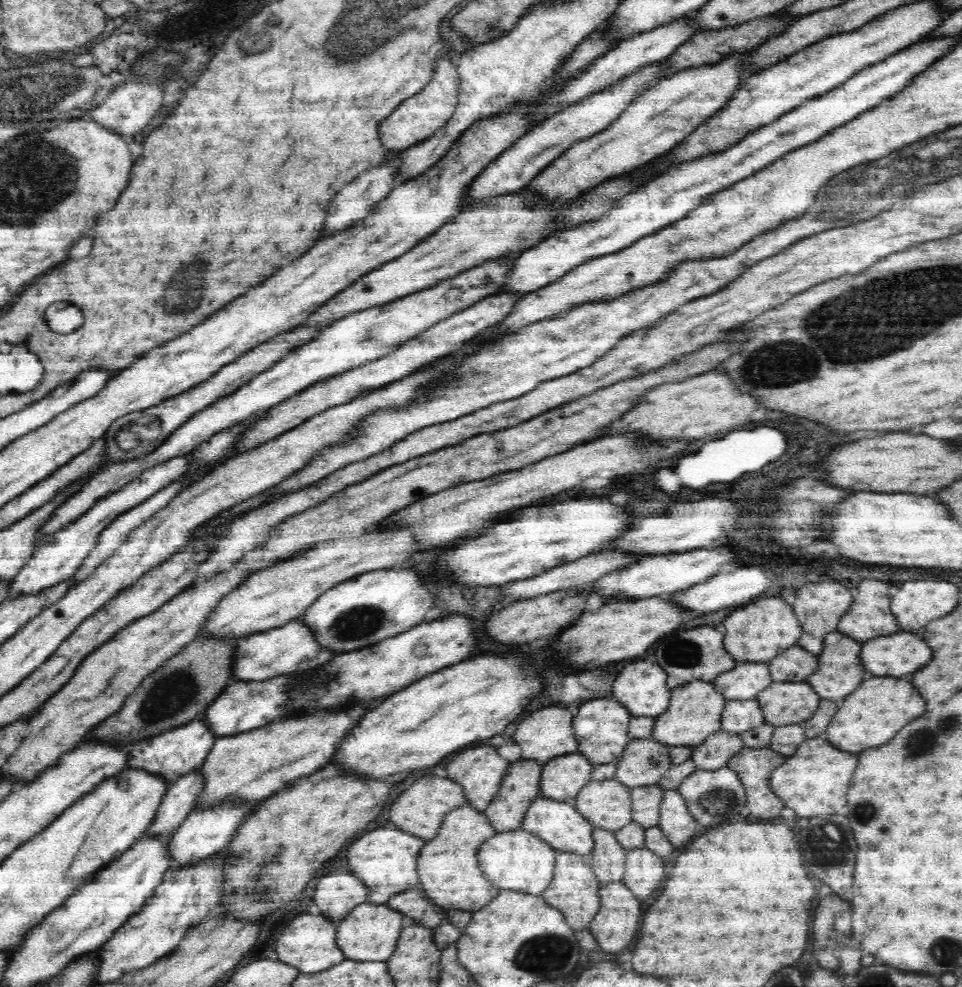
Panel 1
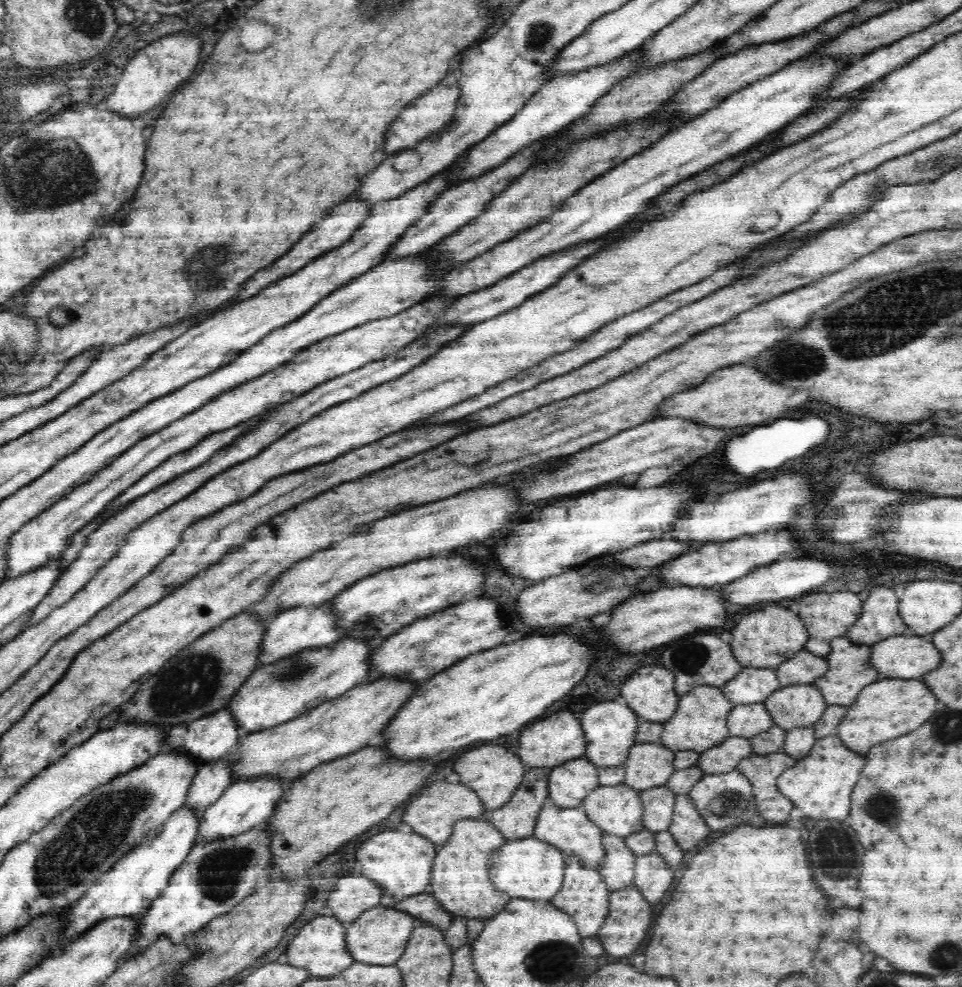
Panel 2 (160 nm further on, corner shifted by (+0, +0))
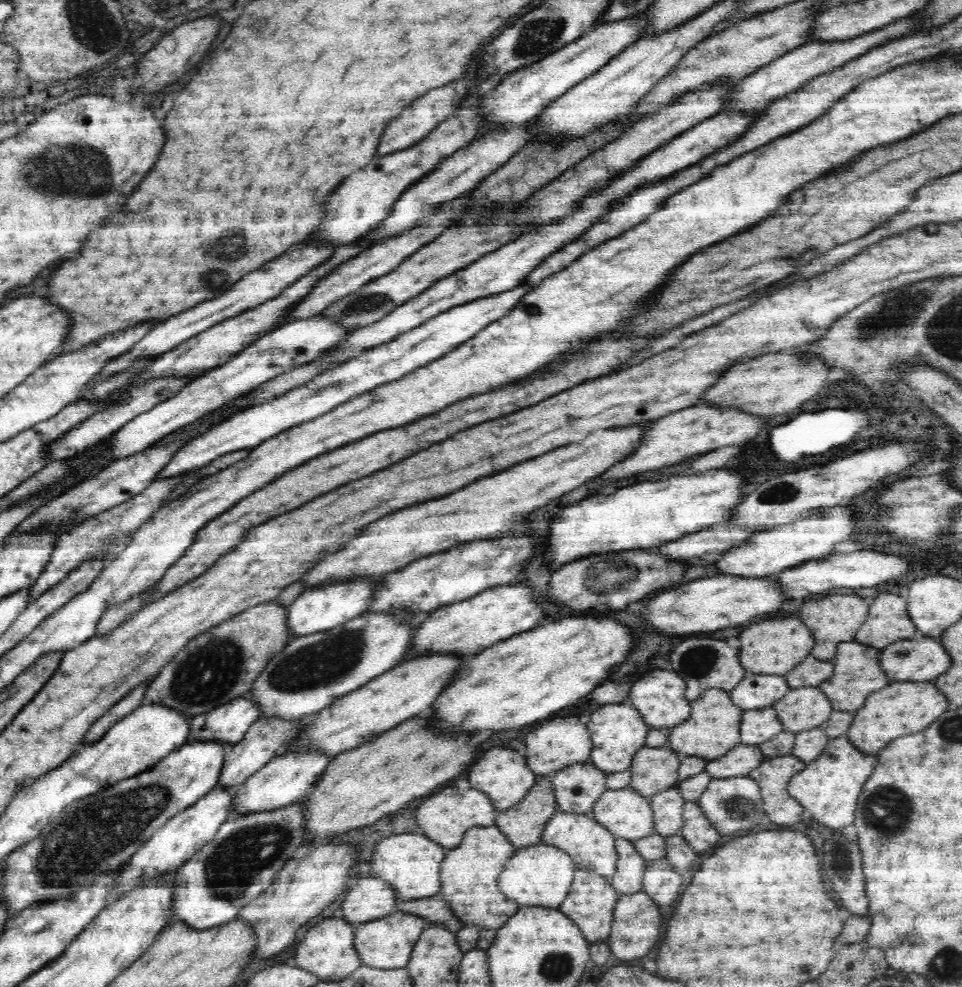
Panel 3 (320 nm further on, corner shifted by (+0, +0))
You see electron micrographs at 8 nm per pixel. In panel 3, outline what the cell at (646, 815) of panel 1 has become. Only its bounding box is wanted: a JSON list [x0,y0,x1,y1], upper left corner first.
[650,786,686,837]

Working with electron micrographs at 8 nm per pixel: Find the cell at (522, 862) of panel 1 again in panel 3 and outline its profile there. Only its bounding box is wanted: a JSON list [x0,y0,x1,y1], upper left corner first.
[498,842,574,908]

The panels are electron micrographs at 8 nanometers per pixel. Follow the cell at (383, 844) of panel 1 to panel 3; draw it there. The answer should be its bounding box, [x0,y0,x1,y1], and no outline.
[372,834,448,901]

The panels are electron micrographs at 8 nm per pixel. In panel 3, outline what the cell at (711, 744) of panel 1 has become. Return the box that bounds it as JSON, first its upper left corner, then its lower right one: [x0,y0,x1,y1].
[705,744,767,778]

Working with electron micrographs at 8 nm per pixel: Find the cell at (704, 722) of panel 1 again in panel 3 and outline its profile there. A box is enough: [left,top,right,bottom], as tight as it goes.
[668,688,742,761]

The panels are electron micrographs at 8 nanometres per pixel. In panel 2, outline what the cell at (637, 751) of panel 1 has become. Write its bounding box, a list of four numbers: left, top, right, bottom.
[623,742,675,792]

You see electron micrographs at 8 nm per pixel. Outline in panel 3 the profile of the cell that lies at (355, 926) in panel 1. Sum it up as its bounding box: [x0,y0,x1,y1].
[355,909,426,969]

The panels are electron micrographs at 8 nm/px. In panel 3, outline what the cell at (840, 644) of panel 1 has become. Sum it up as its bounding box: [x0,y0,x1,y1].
[819,641,890,712]

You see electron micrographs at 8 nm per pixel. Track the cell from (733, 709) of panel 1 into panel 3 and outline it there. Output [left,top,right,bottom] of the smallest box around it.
[739,707,783,745]

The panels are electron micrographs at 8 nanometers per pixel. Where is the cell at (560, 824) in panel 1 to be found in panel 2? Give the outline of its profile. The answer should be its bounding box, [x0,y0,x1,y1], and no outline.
[534,806,605,871]

